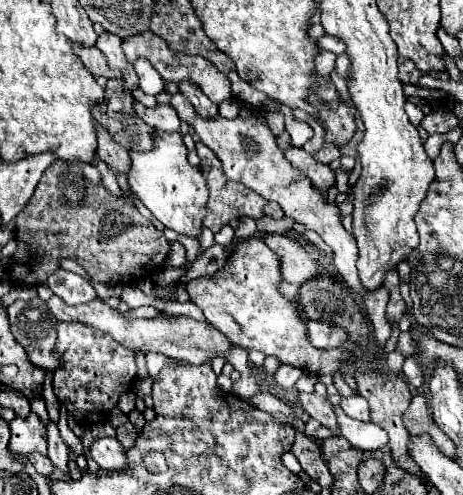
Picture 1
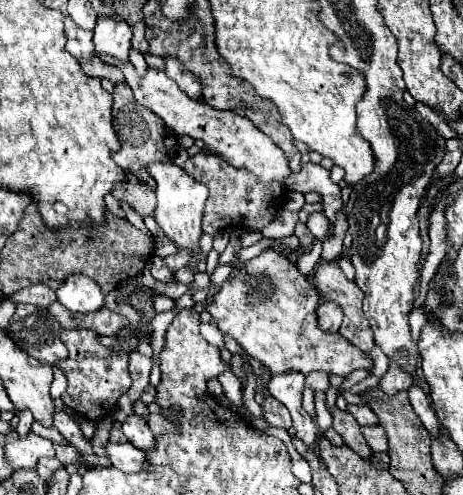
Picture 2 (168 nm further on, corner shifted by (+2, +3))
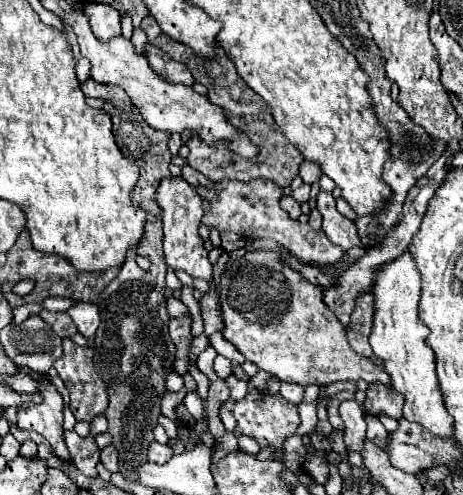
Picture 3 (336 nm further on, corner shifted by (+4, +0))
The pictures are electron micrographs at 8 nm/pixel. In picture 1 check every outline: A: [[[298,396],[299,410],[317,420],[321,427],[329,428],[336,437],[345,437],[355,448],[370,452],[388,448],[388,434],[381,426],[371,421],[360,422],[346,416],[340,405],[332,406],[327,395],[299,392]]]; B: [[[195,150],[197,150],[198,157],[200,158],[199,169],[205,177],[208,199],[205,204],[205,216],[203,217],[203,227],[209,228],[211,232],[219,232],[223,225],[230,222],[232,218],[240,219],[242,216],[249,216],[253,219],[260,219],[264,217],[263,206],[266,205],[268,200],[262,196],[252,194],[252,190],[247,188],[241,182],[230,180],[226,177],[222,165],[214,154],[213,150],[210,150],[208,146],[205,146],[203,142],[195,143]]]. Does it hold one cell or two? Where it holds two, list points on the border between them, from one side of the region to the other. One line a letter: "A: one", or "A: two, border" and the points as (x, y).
A: two, border (334, 407), (334, 415), (340, 434)
B: one

